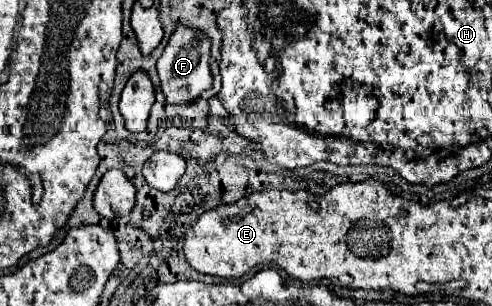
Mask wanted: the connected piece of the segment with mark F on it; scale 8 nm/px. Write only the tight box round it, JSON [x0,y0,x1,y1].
[157,27,213,105]

